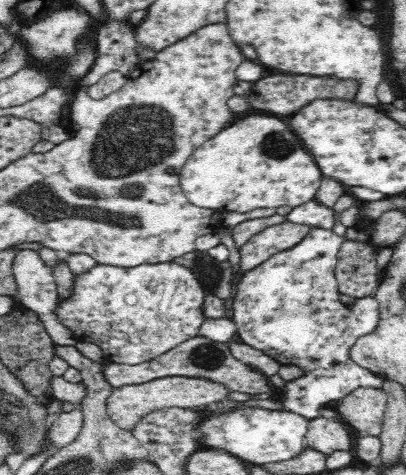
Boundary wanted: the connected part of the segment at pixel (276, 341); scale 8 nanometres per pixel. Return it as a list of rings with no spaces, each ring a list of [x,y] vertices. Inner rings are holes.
[[[311,228],[311,232],[296,244],[295,247],[273,254],[256,268],[243,274],[237,285],[231,316],[236,330],[236,338],[242,344],[248,344],[256,350],[274,358],[280,365],[302,367],[304,374],[296,380],[287,381],[283,387],[281,406],[307,419],[314,419],[318,410],[327,402],[340,400],[358,387],[381,388],[383,377],[358,366],[350,357],[352,345],[360,338],[370,334],[379,322],[379,306],[373,297],[356,299],[346,305],[340,302],[338,281],[334,277],[337,254],[342,243],[341,236],[333,229]]]

